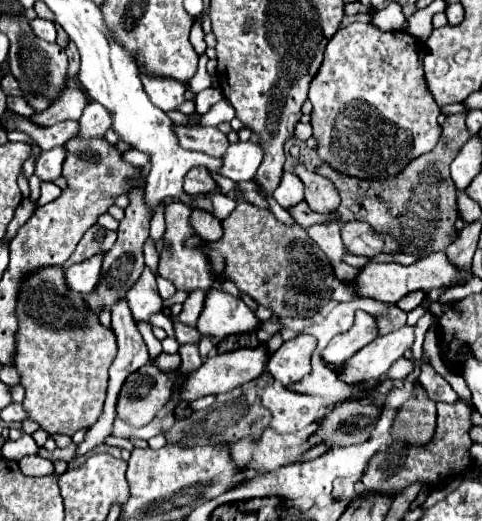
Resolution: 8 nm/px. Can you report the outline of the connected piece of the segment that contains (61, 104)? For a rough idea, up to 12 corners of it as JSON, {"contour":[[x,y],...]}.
{"contour":[[69,41],[65,93],[43,113],[31,117],[33,123],[51,127],[53,123],[79,119],[89,103],[75,85],[79,51]]}

